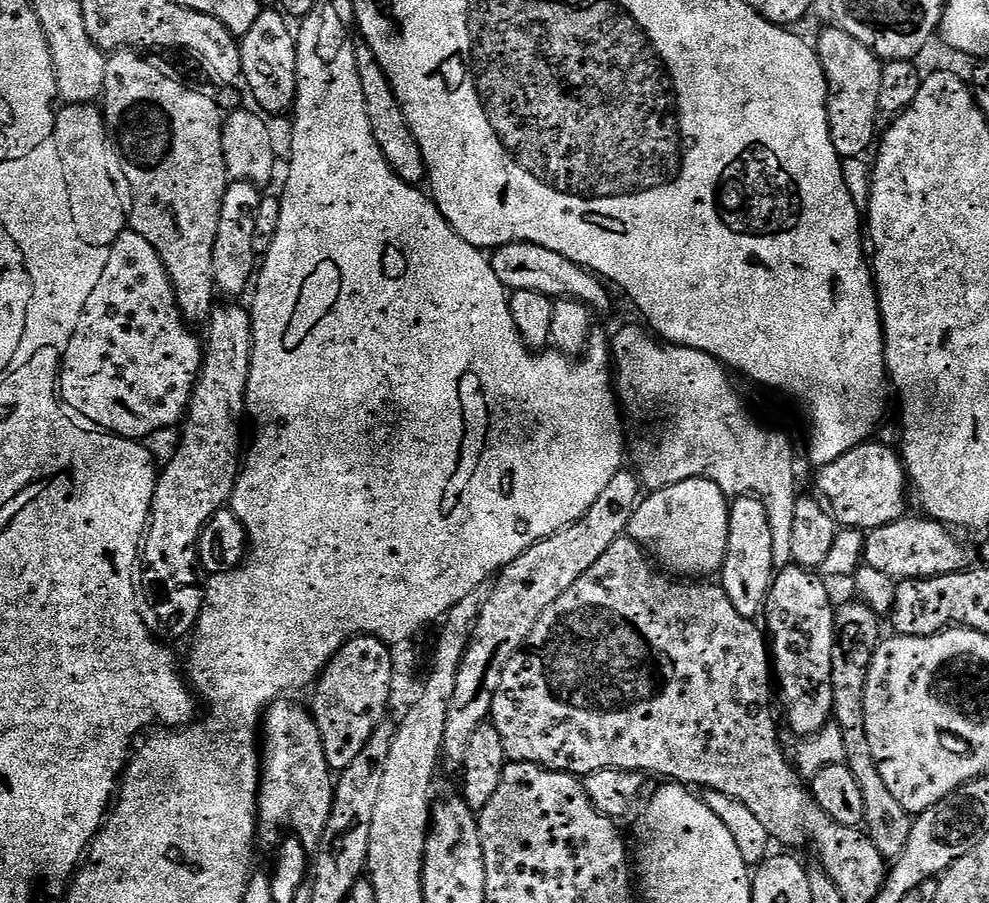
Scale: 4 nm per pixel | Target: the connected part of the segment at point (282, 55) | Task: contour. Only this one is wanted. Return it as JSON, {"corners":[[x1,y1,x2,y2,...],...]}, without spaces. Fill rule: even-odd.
{"corners":[[261,11,248,33,239,41,242,58,243,83,248,83,252,96,265,113,284,112,296,102,296,37,294,28,287,24,285,13]]}

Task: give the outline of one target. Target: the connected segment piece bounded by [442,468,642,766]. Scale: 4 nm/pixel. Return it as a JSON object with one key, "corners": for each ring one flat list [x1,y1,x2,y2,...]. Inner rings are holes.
{"corners":[[621,469,598,494,597,501,583,518,555,532,550,538,540,540,497,573,491,585,493,588,473,621,472,637,458,670,458,682,454,682,454,694,446,706,446,730,442,734,445,761,448,759,456,766,463,765,474,730,489,723,494,694,498,690,498,682,502,682,502,670,510,658,514,658,514,654,524,647,530,630,542,613,627,531,641,494,642,485,635,471]]}

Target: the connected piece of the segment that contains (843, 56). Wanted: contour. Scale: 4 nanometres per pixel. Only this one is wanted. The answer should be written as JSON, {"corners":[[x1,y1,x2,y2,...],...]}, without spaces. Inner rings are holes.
{"corners":[[831,26,820,36,820,41,815,41,814,47,817,56,820,57,820,65,824,71,824,77,828,83,828,125,830,126,830,142,834,142,834,150,841,158,860,158,865,155,864,151,868,147,875,145,878,140,878,125,876,119,878,118,878,90,882,90,882,70,884,64,879,56,875,56,866,46,862,46,862,42,858,42,858,38,854,38,850,35,845,28,839,26]]}

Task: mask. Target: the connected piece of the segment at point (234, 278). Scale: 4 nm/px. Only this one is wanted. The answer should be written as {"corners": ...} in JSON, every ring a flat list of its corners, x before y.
{"corners":[[232,180,222,198,222,214,218,214,218,234,214,238,214,278,216,287,225,297,240,298,249,291,258,268,258,253,254,250,254,218,258,214,261,189,249,180]]}

